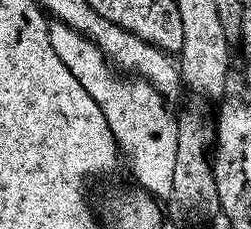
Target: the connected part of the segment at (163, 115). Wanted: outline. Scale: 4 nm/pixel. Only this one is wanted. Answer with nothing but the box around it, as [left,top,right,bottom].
[49,20,177,200]

